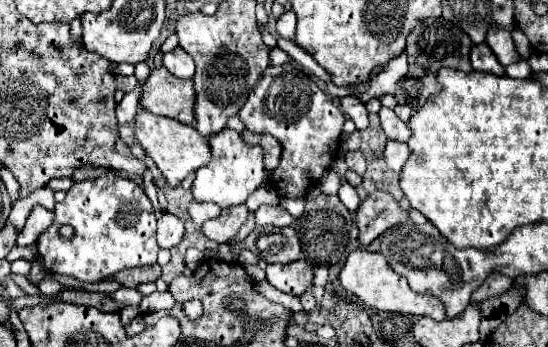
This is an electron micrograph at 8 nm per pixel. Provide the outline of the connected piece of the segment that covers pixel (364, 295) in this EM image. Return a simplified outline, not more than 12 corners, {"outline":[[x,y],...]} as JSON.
{"outline":[[354,250],[340,284],[366,306],[444,320],[436,296],[412,292],[382,252]]}

